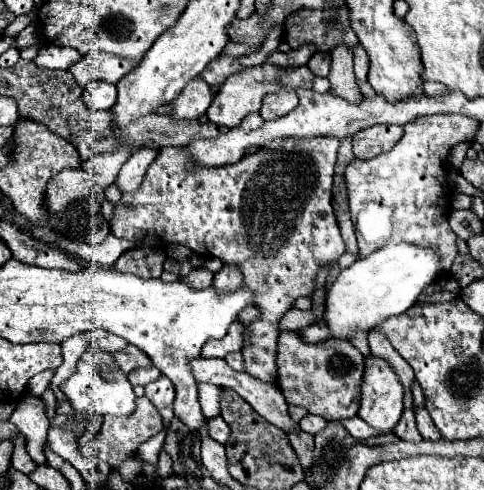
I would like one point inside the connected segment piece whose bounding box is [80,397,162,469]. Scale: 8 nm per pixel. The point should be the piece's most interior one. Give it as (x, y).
(120, 437)

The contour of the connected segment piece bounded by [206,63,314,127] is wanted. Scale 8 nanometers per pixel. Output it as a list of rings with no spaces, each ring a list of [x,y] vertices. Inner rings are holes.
[[[268,63],[266,65],[248,67],[242,73],[236,73],[236,75],[232,75],[232,77],[226,79],[226,83],[222,85],[222,89],[216,93],[210,109],[206,111],[208,121],[214,123],[214,125],[220,125],[220,127],[238,127],[240,121],[248,113],[260,109],[262,97],[266,93],[274,93],[278,89],[298,89],[298,87],[310,89],[312,79],[314,79],[314,73],[306,65],[304,67],[296,67],[296,69],[288,69],[288,71],[282,71],[282,69],[278,69],[274,65],[268,65]]]

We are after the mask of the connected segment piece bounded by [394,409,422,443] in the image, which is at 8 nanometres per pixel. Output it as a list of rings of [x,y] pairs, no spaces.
[[[406,409],[406,411],[404,411],[404,415],[402,415],[400,423],[396,425],[394,433],[396,433],[400,439],[404,439],[404,441],[414,441],[414,443],[422,441],[422,435],[420,435],[418,429],[416,429],[416,419],[414,419],[414,411],[412,411],[412,409]]]

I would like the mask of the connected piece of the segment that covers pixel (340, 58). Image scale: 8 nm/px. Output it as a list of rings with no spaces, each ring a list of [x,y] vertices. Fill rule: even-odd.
[[[338,45],[332,53],[332,67],[330,67],[330,85],[336,95],[344,97],[346,101],[360,101],[362,93],[356,85],[354,69],[352,69],[352,51],[344,45]]]

